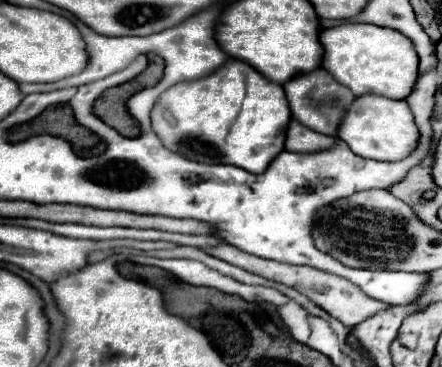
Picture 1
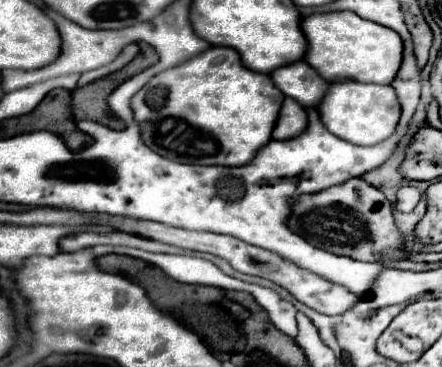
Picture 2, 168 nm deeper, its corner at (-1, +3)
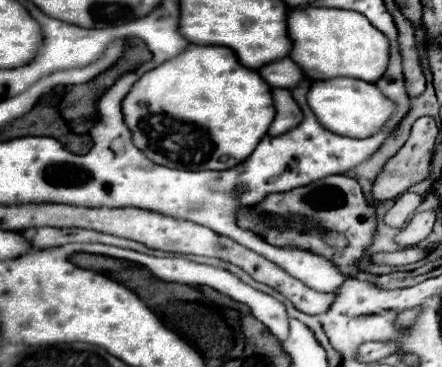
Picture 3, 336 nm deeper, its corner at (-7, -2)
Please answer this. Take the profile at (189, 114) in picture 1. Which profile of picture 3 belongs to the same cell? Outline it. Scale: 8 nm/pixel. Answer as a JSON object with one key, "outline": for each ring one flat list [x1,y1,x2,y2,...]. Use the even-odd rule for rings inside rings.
{"outline":[[190,44,188,50,184,50,184,54,160,64,158,68,146,72,140,82,136,82,136,86,128,92,128,96,122,100,122,112,124,112,124,120,128,124,128,128,132,130,132,138,134,144,156,164,168,166,168,168,182,168,182,170,230,170,232,166,238,166,240,162,244,162,254,148,258,146,258,142,268,134,268,128,274,122,276,116,276,108,274,108,274,98,272,98,272,88,260,78,260,74,256,70,248,70,246,66,242,66,236,58,236,54,232,50,228,50,226,46,198,46,198,44]]}

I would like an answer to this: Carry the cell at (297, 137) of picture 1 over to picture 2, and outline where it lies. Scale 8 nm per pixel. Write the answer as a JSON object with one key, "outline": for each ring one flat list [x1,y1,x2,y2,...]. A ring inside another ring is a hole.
{"outline":[[286,97,282,103,282,109,280,109,272,139,296,137,306,129,306,125,308,125,308,117,306,117,306,111,302,109,302,105,298,105,296,101,290,101,290,97]]}

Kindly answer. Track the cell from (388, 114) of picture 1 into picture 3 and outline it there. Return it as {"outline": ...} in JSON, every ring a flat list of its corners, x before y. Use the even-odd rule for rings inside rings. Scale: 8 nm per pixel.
{"outline":[[332,78,324,82,312,82,308,90,308,104,324,128,350,138,368,138,376,134,396,112,396,104,386,98,376,84,368,84,356,78]]}

